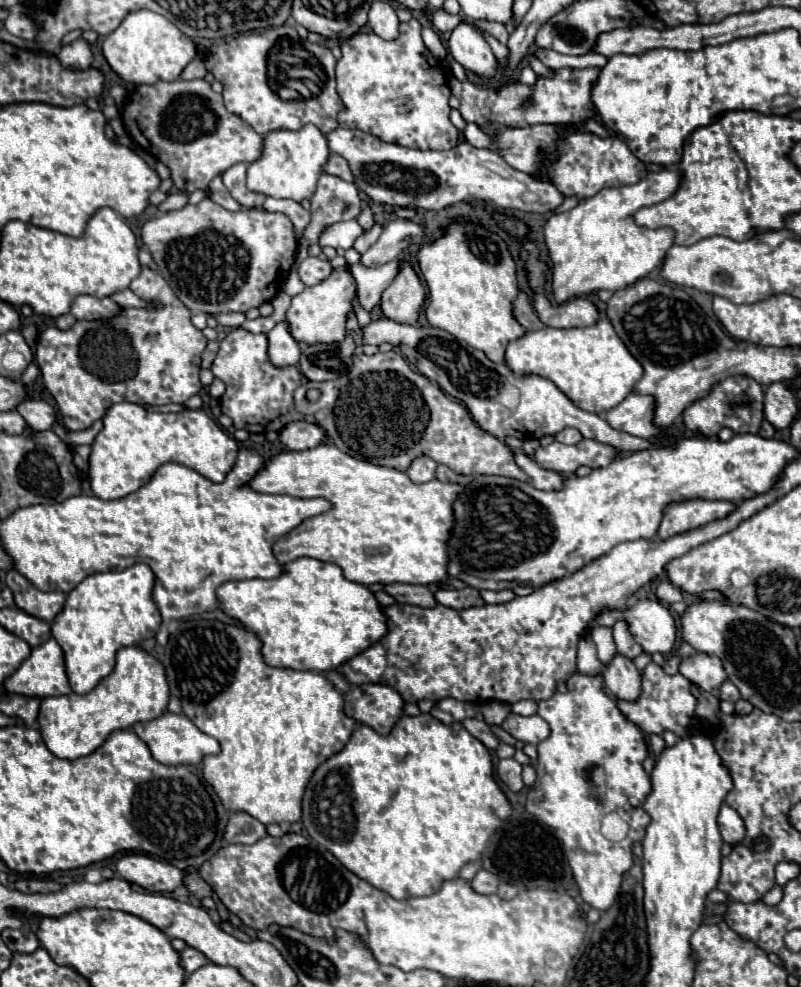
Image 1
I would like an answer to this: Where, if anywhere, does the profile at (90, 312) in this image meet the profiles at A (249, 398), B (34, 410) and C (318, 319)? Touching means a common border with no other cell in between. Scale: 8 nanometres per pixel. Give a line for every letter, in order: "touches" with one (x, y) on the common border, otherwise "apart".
A: apart
B: apart
C: apart

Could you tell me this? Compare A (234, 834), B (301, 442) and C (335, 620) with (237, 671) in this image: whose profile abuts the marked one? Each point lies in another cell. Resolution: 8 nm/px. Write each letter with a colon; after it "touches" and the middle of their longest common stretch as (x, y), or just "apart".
A: touches (250, 815)
B: apart
C: touches (274, 666)

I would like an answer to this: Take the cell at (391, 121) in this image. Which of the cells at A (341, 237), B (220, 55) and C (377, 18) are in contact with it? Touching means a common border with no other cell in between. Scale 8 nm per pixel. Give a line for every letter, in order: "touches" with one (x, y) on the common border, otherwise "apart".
A: apart
B: touches (338, 94)
C: touches (386, 38)

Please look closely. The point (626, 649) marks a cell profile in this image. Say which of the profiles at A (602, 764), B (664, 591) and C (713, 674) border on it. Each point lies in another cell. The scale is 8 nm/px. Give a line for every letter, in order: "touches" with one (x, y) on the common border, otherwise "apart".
A: apart
B: apart
C: apart

